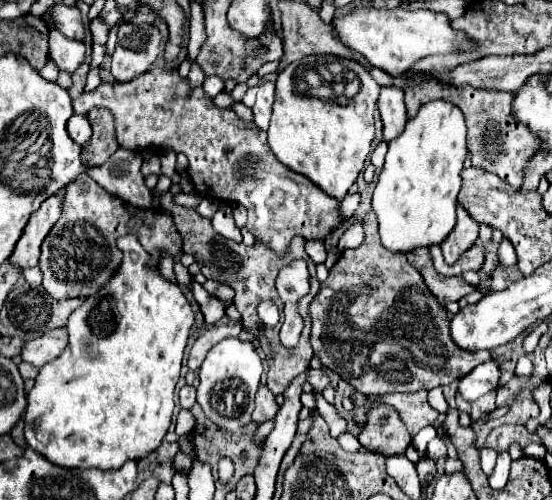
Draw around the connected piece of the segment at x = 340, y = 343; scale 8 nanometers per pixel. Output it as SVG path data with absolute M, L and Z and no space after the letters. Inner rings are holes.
M367 213L363 229L365 241L357 249L345 249L341 253L339 261L331 267L327 281L321 283L319 293L311 301L311 347L319 361L327 369L339 373L363 395L385 395L393 391L411 393L419 389L445 387L471 373L473 367L489 361L491 351L465 351L457 347L449 333L447 311L427 289L419 271L403 253L387 253L381 245L375 213Z

